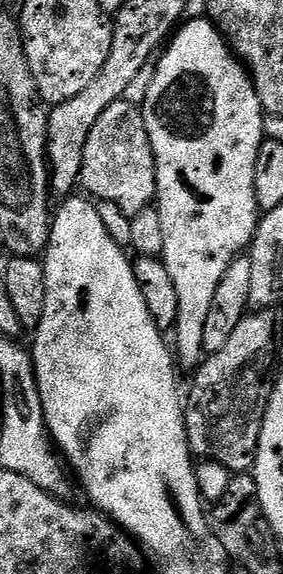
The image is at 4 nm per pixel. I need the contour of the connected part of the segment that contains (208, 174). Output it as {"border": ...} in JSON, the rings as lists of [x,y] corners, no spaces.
{"border":[[[189,19],[179,25],[178,31],[171,37],[170,43],[163,49],[159,59],[155,61],[154,82],[150,82],[150,90],[146,90],[146,98],[142,105],[146,134],[150,134],[150,146],[154,150],[154,158],[156,159],[155,203],[158,205],[158,211],[162,218],[162,231],[166,234],[166,246],[162,259],[166,270],[170,270],[170,279],[173,280],[174,290],[178,293],[178,318],[174,329],[174,335],[176,335],[174,352],[178,357],[179,367],[181,369],[189,368],[189,370],[199,368],[206,355],[202,342],[202,330],[206,330],[206,314],[210,314],[210,302],[214,302],[214,290],[218,290],[218,282],[222,282],[226,270],[236,261],[237,256],[241,255],[252,243],[256,233],[256,223],[260,221],[262,215],[254,192],[254,174],[258,166],[258,150],[266,138],[266,113],[258,98],[256,88],[252,85],[252,77],[248,69],[232,51],[219,27],[211,19],[203,19],[192,21]]]}

